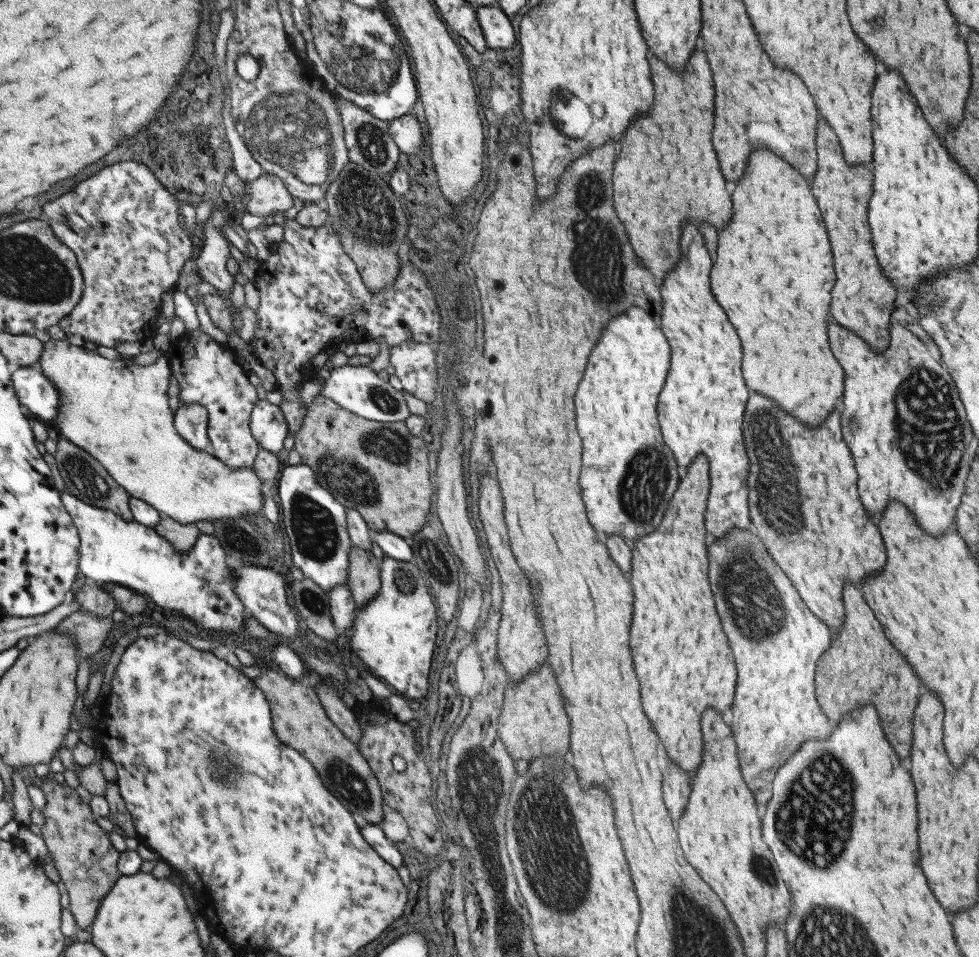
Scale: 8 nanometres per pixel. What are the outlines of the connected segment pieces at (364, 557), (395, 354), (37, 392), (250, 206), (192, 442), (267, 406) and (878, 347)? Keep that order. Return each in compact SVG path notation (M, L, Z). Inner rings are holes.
M351 544L348 552L346 586L358 611L368 600L377 594L380 587L380 560L371 552Z
M407 341L389 349L389 366L399 378L402 390L425 404L433 404L437 388L437 370L433 346Z
M31 365L18 367L10 374L10 381L15 396L26 412L34 414L41 422L54 422L59 397L40 370Z
M262 172L248 183L246 210L252 216L269 216L292 205L292 196L282 180L273 173Z
M180 402L173 414L173 426L185 443L195 451L209 453L209 440L206 435L207 413L205 408L194 402Z
M258 400L250 412L250 433L259 448L276 454L281 451L283 440L288 434L287 425L277 405Z
M819 118L817 130L815 130L815 146L817 146L817 172L811 180L811 194L821 210L829 244L831 244L831 254L833 254L833 268L835 268L835 286L831 292L831 316L837 324L843 328L849 328L855 336L870 346L874 352L882 352L888 347L890 336L888 326L889 316L895 308L895 286L891 284L884 274L882 274L877 259L874 255L869 228L867 228L867 200L871 196L871 174L865 166L853 166L849 168L843 158L841 158L841 148L837 144L835 134L829 130L825 120Z

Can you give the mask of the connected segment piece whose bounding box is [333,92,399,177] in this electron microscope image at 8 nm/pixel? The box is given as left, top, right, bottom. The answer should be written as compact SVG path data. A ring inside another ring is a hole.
M334 94L337 114L341 117L342 133L348 162L362 166L365 170L380 176L387 176L397 166L399 153L396 144L388 133L388 121L379 120L365 110L357 108L349 100Z

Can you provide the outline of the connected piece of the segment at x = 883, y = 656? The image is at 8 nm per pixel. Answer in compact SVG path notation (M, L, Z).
M845 584L843 588L843 608L845 624L833 633L830 645L815 668L814 688L819 708L829 720L839 722L845 712L870 704L877 710L887 742L899 758L905 758L911 746L911 720L919 694L919 682L901 654L883 636L879 622L863 602L859 590L851 584Z

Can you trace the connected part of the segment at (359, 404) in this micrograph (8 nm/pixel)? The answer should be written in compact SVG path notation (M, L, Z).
M343 365L332 369L319 388L321 396L325 396L338 404L341 408L364 418L377 422L404 421L410 415L402 397L402 391L397 391L384 382L376 372L367 366Z

